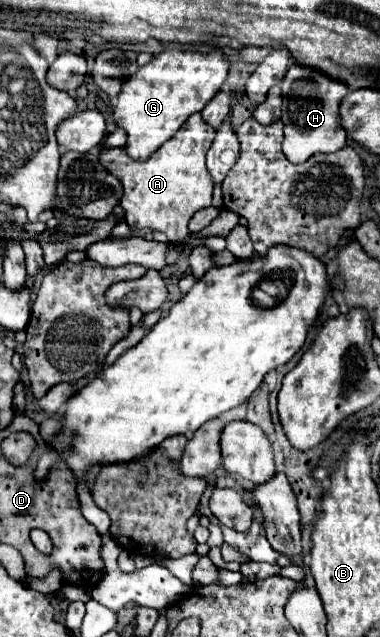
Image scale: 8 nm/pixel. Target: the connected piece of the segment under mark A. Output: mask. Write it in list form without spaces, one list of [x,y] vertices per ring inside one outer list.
[[[194,113],[178,129],[178,133],[146,161],[132,159],[126,153],[126,147],[104,147],[100,151],[102,167],[118,177],[124,185],[120,205],[126,211],[124,219],[132,231],[164,231],[170,241],[184,239],[188,235],[188,221],[192,219],[192,215],[198,209],[208,207],[212,201],[214,183],[206,167],[206,151],[214,141],[214,135],[216,129],[210,127],[200,113]]]

